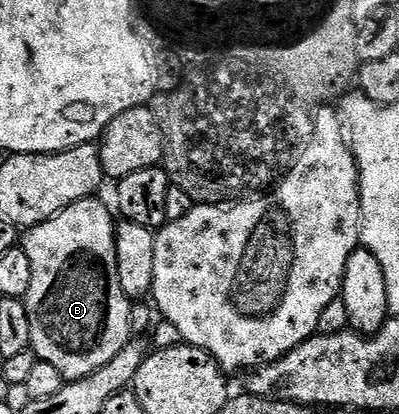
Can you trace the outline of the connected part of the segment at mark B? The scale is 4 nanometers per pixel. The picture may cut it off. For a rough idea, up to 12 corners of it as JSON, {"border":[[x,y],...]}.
{"border":[[100,198],[27,229],[30,348],[65,381],[134,336]]}

